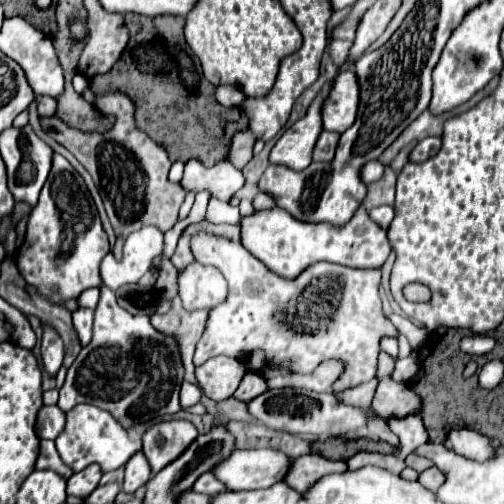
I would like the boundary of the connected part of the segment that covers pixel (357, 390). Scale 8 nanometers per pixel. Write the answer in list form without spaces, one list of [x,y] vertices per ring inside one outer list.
[[[372,379],[366,385],[356,385],[356,387],[350,387],[348,391],[332,391],[332,395],[342,403],[350,403],[356,409],[364,409],[366,413],[370,413],[372,411],[370,405],[372,405],[376,385],[378,383],[374,383],[374,379]]]

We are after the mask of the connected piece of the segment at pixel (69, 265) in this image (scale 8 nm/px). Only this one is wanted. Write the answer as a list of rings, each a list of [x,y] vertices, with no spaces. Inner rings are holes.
[[[54,153],[52,171],[28,219],[26,239],[18,255],[18,269],[24,279],[38,287],[38,291],[52,303],[78,297],[84,289],[102,285],[100,263],[110,251],[110,245],[101,220],[94,217],[94,213],[96,205],[84,185],[84,179],[60,153]]]

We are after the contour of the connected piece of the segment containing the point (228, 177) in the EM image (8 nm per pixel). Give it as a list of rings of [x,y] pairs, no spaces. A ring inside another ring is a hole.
[[[190,159],[184,163],[184,177],[182,177],[180,185],[184,187],[186,193],[196,195],[200,191],[210,191],[212,197],[216,197],[220,201],[230,201],[230,195],[234,195],[244,185],[244,177],[242,177],[242,171],[238,171],[230,161],[220,161],[214,167],[204,167],[200,163],[200,159]]]

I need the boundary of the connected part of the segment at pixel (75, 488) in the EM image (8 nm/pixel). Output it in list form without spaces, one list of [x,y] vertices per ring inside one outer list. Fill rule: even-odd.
[[[88,465],[86,469],[82,469],[80,473],[74,473],[70,479],[68,479],[68,487],[66,487],[66,493],[68,495],[74,495],[74,497],[88,497],[96,487],[98,487],[98,481],[102,477],[102,471],[100,471],[100,465]]]

